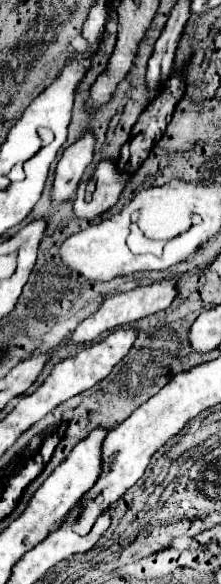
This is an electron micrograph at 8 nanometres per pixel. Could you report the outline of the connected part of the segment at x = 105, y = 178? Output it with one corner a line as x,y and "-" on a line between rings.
115,161
99,163
93,177
79,185
73,203
75,217
91,221
103,215
105,211
109,211
117,203
125,183
127,183
127,175
117,171

